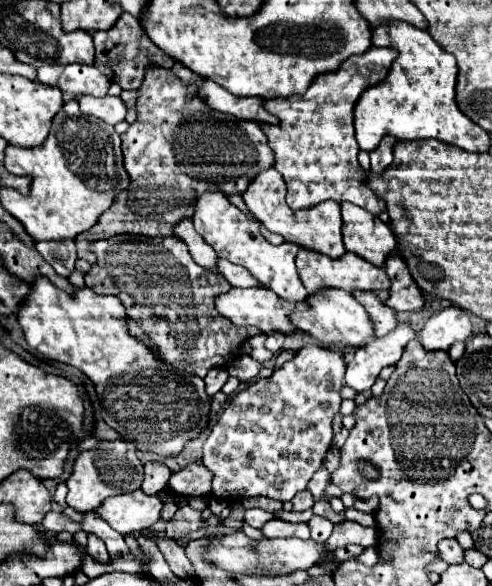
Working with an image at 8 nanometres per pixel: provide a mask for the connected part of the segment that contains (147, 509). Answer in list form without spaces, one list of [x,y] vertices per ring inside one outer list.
[[[142,490],[130,492],[126,496],[112,496],[102,504],[102,508],[96,508],[96,514],[104,518],[116,532],[120,534],[132,534],[132,532],[142,532],[144,528],[154,528],[154,524],[160,520],[160,510],[162,510],[162,500],[158,496],[146,496]]]

